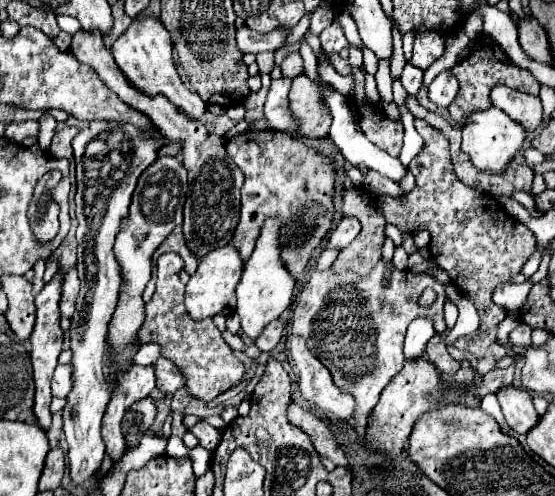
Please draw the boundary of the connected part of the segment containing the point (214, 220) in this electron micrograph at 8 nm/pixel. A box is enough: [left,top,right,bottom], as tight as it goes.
[70,29,242,257]

